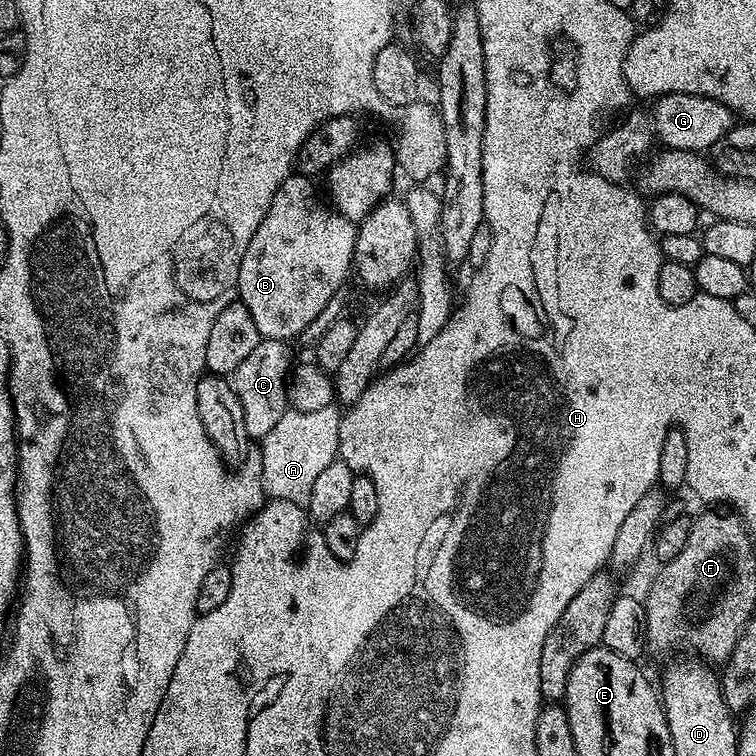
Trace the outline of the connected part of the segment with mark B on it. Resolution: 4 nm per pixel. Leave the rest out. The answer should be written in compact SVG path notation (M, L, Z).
M293 174L286 178L286 182L282 182L282 186L278 186L278 194L274 194L274 202L270 202L270 210L266 210L266 218L262 218L262 226L258 226L258 230L254 230L254 238L250 238L250 246L246 246L246 254L242 254L242 262L238 270L238 293L239 303L246 306L246 310L250 310L250 318L254 318L254 326L258 326L258 334L265 340L283 340L292 342L299 337L302 330L306 330L306 326L310 326L310 322L314 322L314 318L318 318L318 314L322 314L322 310L326 310L326 302L330 302L330 297L334 294L334 290L345 287L348 272L353 271L354 246L356 245L357 225L353 221L347 220L344 215L336 211L335 208L329 206L323 199L322 201L316 197L316 188L311 179L299 174Z

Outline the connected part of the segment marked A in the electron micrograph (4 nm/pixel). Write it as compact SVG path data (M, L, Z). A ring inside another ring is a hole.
M334 404L319 410L288 409L284 412L277 425L260 441L261 476L267 497L286 501L292 506L307 505L317 477L339 455L338 426L341 415L341 409Z

